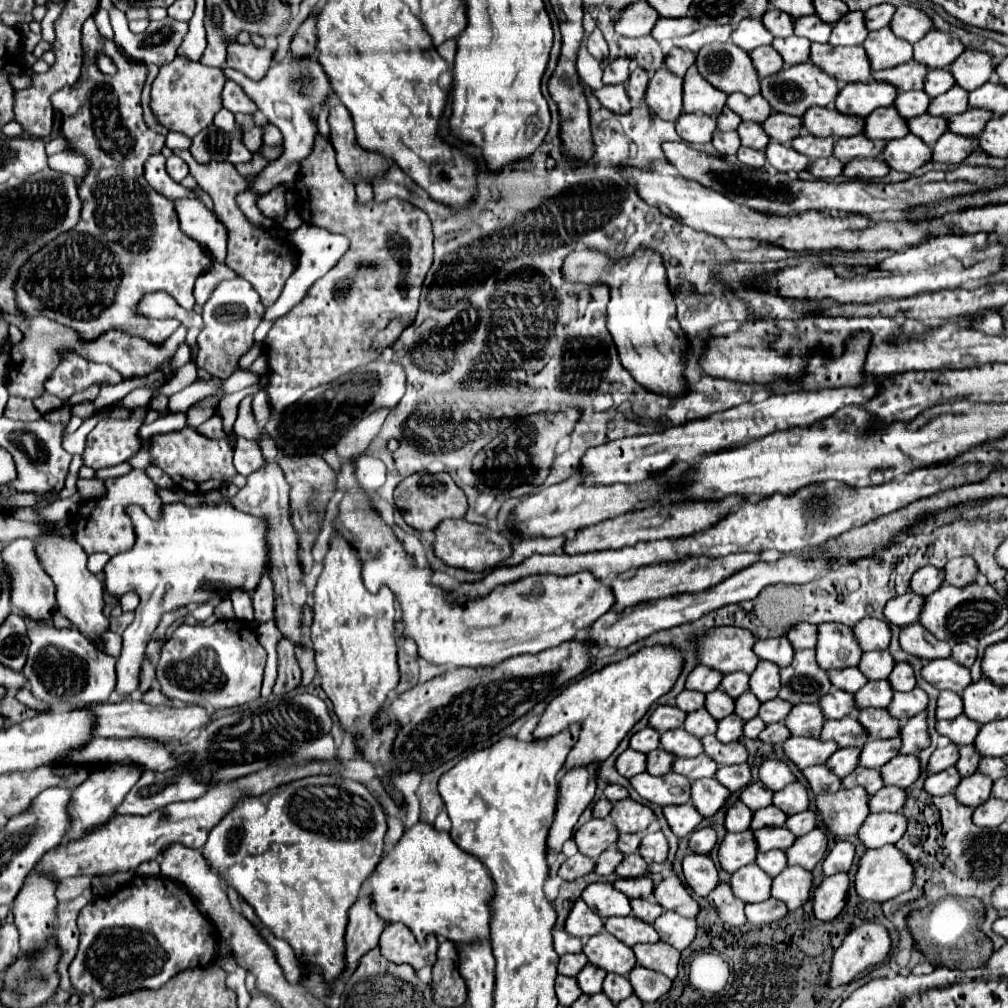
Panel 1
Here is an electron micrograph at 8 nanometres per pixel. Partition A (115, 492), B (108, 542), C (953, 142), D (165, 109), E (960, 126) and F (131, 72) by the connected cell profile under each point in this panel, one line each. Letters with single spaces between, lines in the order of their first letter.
A B
C
D
E
F

